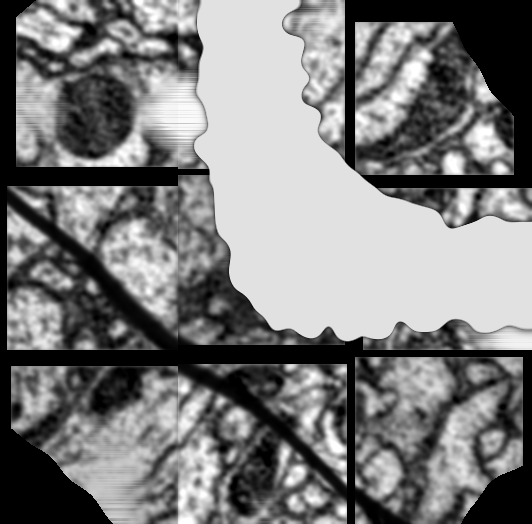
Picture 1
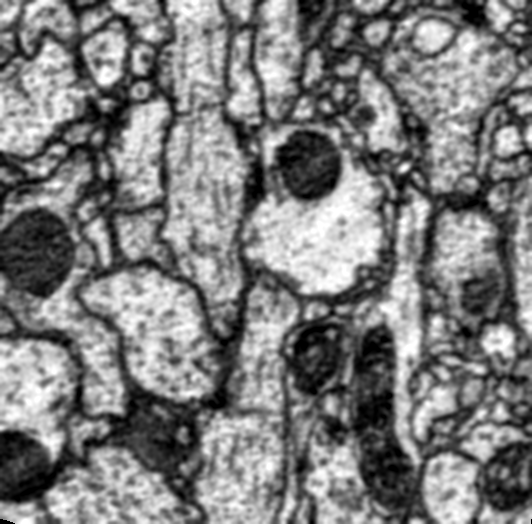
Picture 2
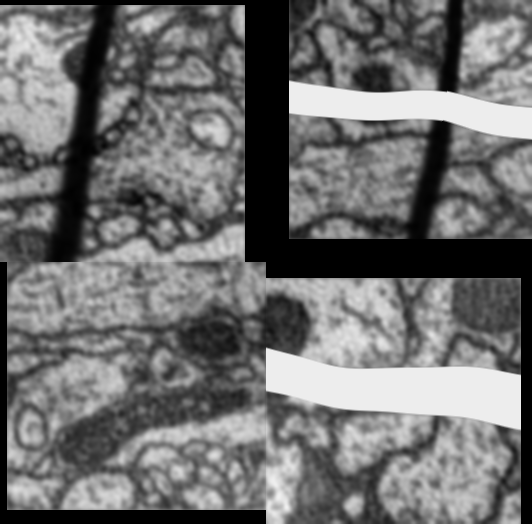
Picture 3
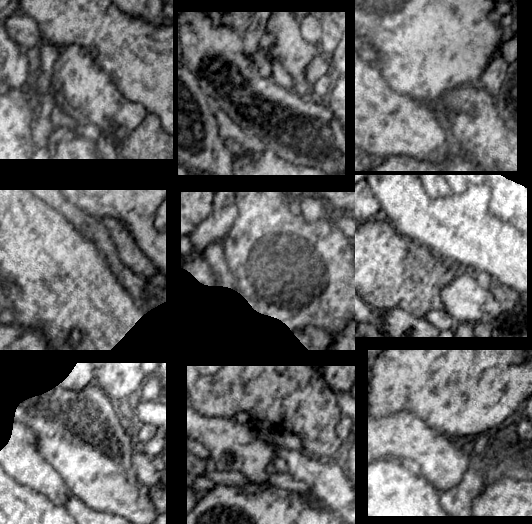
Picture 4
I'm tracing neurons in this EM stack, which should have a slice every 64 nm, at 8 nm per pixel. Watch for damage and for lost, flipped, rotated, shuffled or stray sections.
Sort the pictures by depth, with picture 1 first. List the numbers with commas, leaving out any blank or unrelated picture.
1, 4, 2, 3

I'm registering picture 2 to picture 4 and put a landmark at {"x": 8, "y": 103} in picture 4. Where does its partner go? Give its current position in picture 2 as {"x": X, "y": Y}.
{"x": 77, "y": 91}

